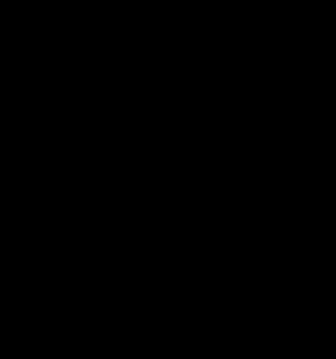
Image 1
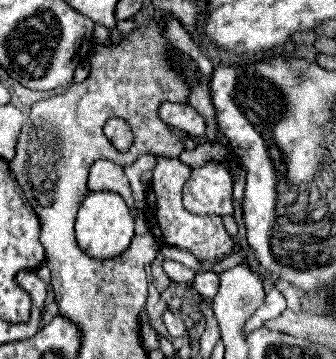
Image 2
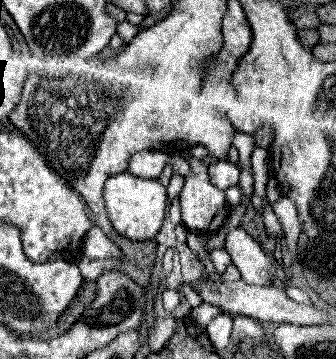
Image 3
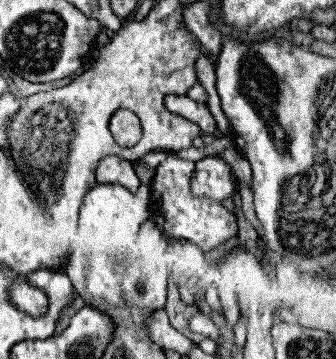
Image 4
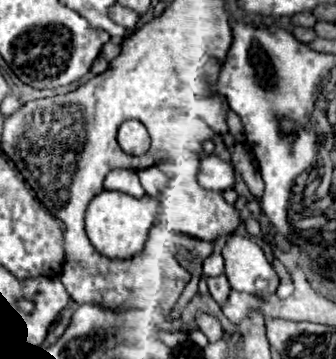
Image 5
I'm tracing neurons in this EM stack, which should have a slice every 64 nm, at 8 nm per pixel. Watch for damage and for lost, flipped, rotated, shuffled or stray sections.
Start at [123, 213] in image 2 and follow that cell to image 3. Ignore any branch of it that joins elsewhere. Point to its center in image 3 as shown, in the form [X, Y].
[137, 206]

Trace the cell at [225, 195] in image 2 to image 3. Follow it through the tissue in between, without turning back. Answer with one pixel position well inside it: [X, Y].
[224, 176]

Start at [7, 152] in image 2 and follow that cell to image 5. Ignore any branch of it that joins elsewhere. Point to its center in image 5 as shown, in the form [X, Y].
[11, 104]

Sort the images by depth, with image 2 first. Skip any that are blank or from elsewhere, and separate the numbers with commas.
2, 4, 5, 3

